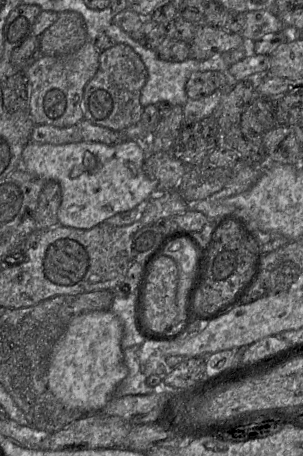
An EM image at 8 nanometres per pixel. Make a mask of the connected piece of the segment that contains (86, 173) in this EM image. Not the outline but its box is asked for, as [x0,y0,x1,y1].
[19,140,157,229]

